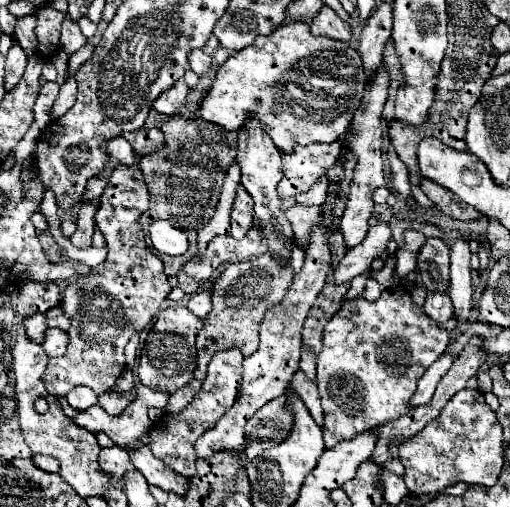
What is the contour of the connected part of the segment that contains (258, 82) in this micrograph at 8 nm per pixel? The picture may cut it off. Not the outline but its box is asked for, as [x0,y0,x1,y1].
[199,22,365,152]

